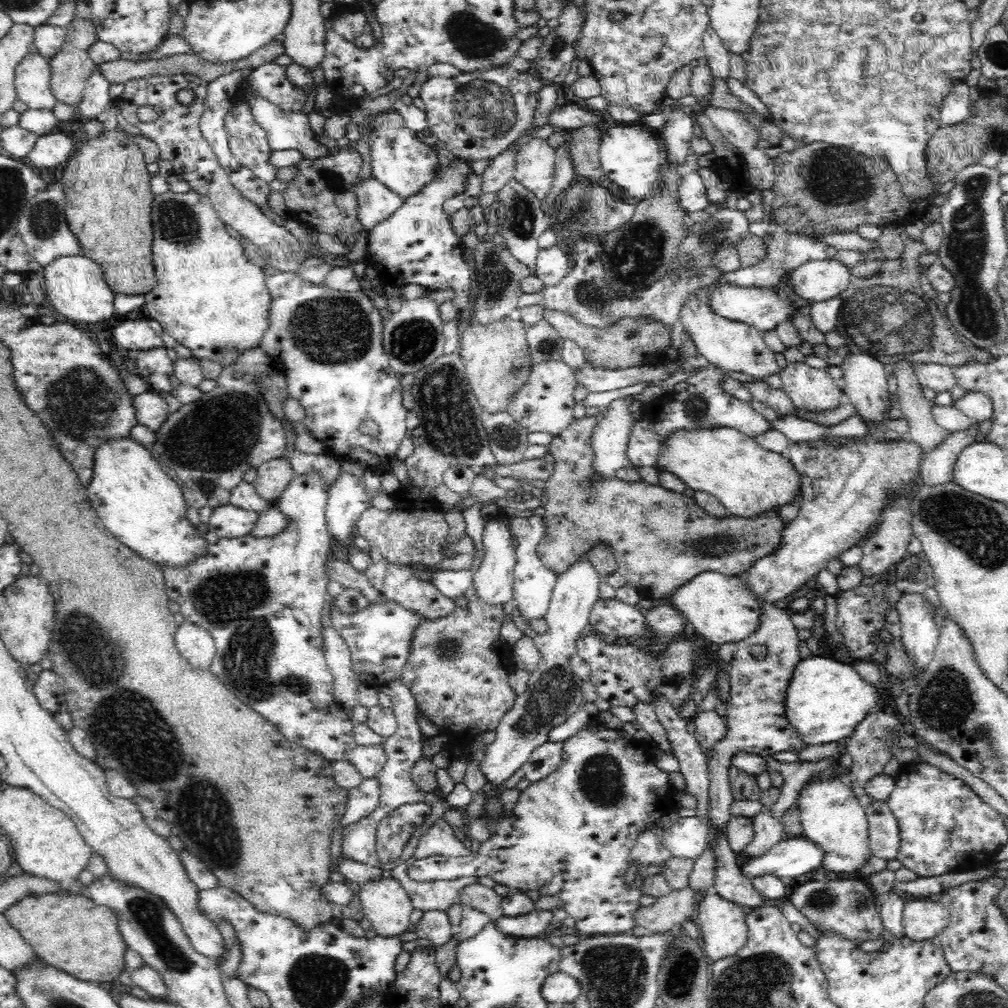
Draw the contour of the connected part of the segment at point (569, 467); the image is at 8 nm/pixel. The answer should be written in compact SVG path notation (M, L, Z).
M592 416L575 419L568 428L554 435L546 446L555 462L552 477L546 481L542 494L542 506L546 509L542 518L547 525L547 536L540 542L537 554L546 567L556 571L556 576L566 572L572 563L580 560L580 556L589 556L589 552L598 544L607 544L614 552L617 571L626 578L628 586L638 590L642 597L666 599L701 572L714 571L738 576L748 571L760 558L776 552L784 527L788 526L780 520L778 511L766 512L754 519L742 519L734 515L718 518L704 512L693 497L666 490L661 485L645 484L641 480L623 482L618 478L596 481L596 474L592 471L591 445L596 421L597 417Z

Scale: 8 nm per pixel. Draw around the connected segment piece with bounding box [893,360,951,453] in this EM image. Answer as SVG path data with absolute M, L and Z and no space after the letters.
M899 360L894 364L893 374L897 379L897 394L901 416L909 424L906 435L918 443L926 453L951 434L943 429L932 416L932 404L922 395L922 386L914 374L914 361Z

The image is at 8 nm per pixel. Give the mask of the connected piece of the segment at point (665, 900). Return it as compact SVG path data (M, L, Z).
M688 885L680 888L680 890L671 890L666 896L658 897L653 905L640 906L638 911L634 912L634 923L636 923L636 926L644 926L650 934L672 931L685 920L695 921L698 906L708 892L710 892L710 888L694 892Z

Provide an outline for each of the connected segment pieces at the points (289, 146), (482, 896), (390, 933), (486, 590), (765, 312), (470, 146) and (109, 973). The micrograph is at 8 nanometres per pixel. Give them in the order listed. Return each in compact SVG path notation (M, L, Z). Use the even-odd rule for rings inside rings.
M250 85L243 90L243 96L249 104L250 112L255 118L256 123L268 135L268 143L272 150L299 150L306 160L316 160L323 156L328 156L331 150L318 142L317 134L309 124L310 115L300 112L284 112L272 101L264 97L258 97L250 91Z
M472 883L459 892L459 899L462 906L469 906L481 910L496 921L503 915L502 897L493 888L486 887L480 883Z
M382 876L356 888L363 916L378 936L396 938L413 929L410 916L415 908L399 880Z
M498 519L486 520L483 544L485 549L484 560L478 570L473 574L473 588L477 597L492 607L504 605L513 600L513 570L516 562L516 549L512 543L511 529L506 527L504 521Z
M720 284L710 296L709 307L722 318L748 324L763 333L775 330L778 324L788 321L794 311L798 311L795 302L785 295L777 294L776 287L758 288L757 286L746 288L735 284Z
M513 67L492 68L485 69L479 72L470 72L458 74L454 78L443 78L442 76L429 77L427 81L421 86L419 97L422 98L425 104L426 119L428 119L427 127L432 131L432 136L438 137L440 141L447 143L447 149L450 150L456 157L463 157L465 160L484 160L496 158L501 152L508 149L520 136L524 133L524 130L534 122L535 110L539 103L539 90L546 84L542 81L538 75L532 71L518 72Z
M86 893L24 896L4 910L3 915L46 964L80 980L92 983L106 976L106 982L110 982L124 970L127 944L118 932L118 918L110 908L94 904Z

